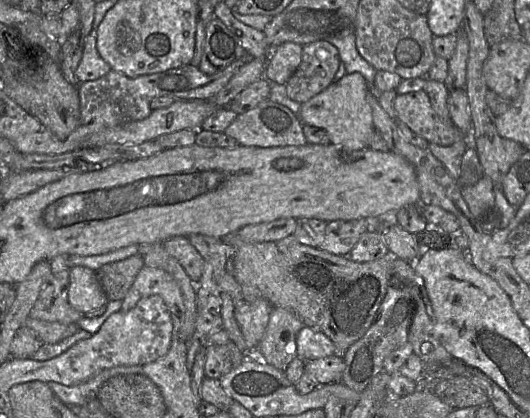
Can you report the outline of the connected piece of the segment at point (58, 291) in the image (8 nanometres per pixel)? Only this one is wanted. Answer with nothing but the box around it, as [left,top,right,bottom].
[29,276,85,324]

